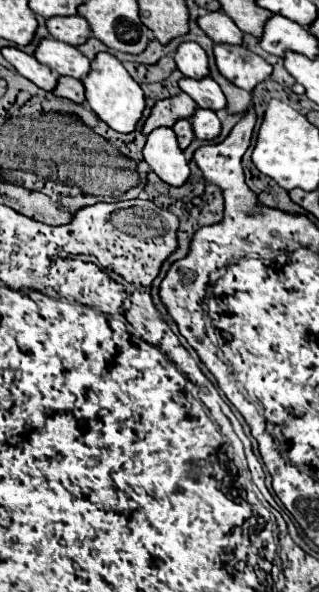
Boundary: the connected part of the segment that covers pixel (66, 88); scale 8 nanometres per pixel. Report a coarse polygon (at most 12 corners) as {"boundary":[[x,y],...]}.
{"boundary":[[58,77],[52,91],[74,103],[84,103],[82,83],[74,77]]}

